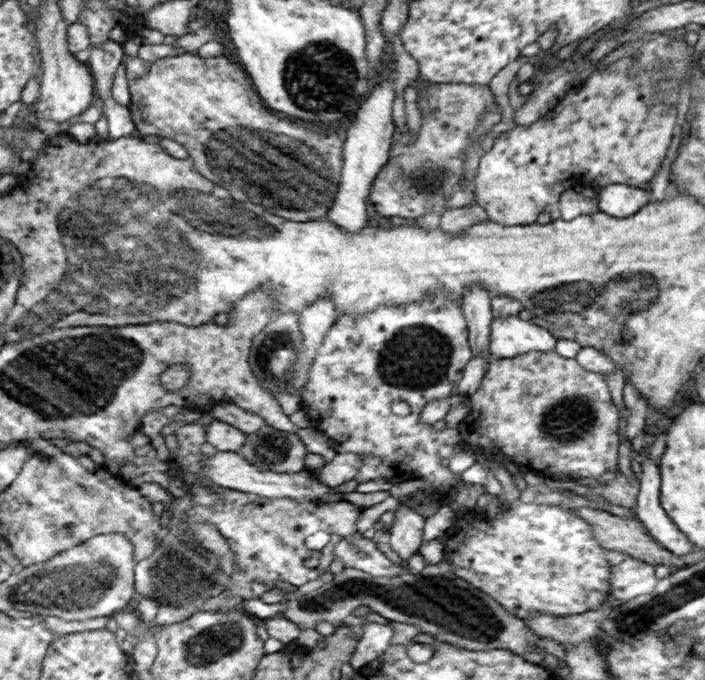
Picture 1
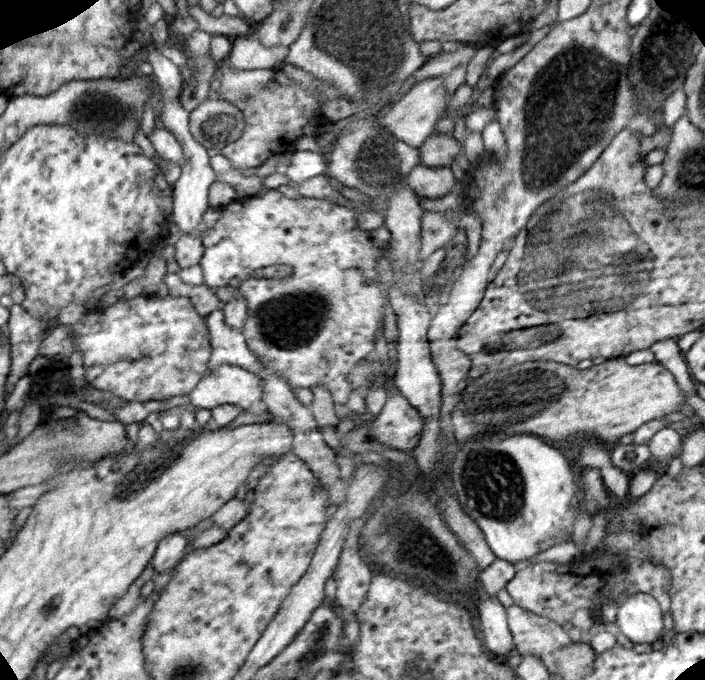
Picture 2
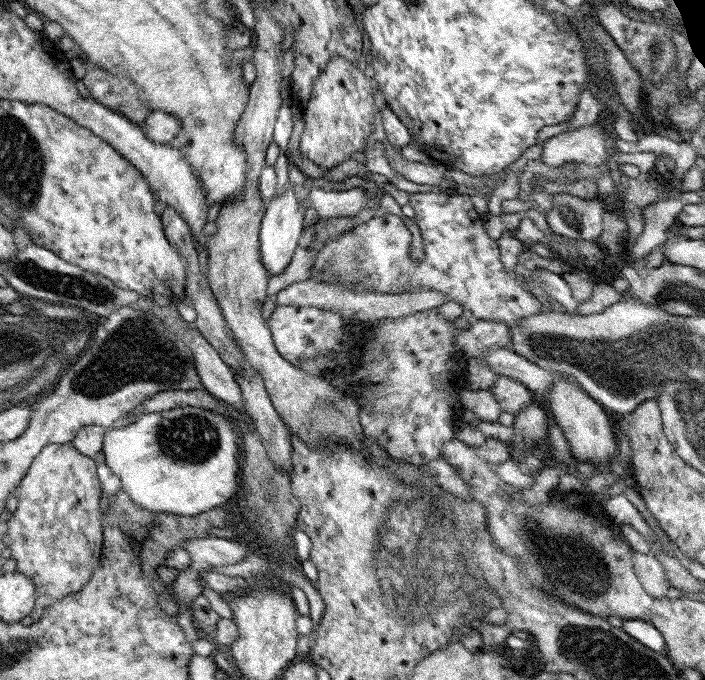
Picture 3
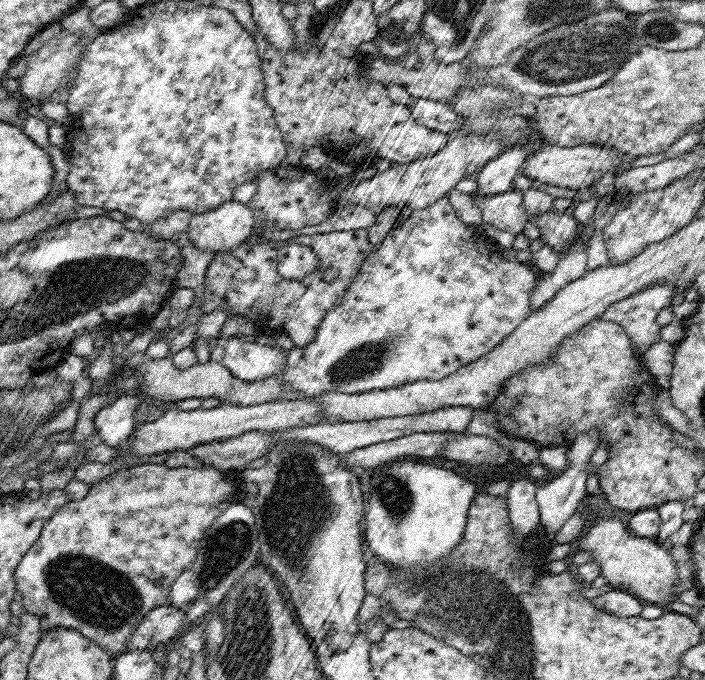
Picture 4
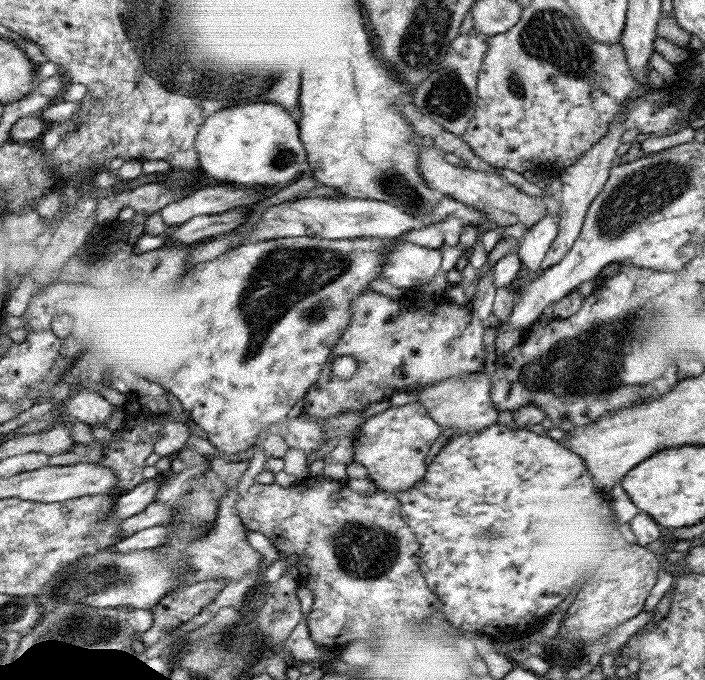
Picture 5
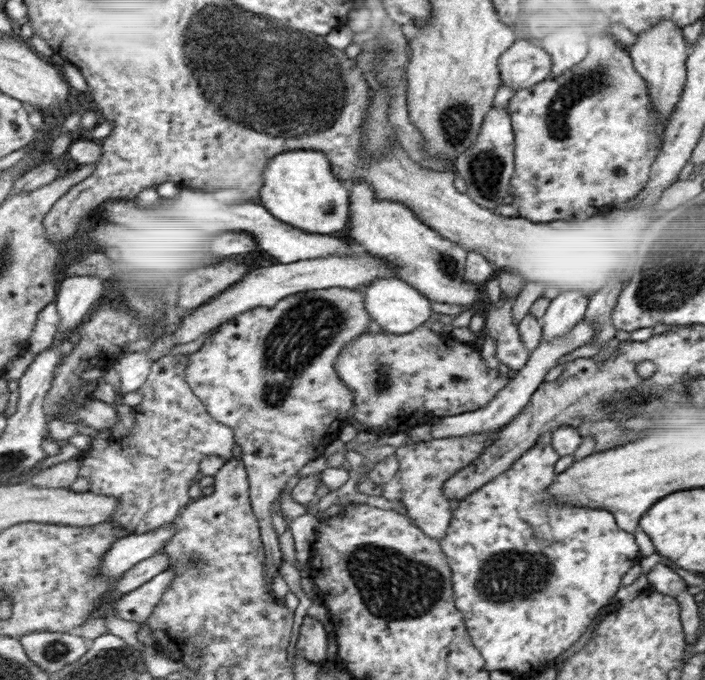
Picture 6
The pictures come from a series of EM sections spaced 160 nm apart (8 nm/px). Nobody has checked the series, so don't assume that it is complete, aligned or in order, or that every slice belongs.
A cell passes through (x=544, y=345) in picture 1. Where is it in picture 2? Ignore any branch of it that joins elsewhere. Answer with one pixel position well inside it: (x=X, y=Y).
(x=227, y=384)

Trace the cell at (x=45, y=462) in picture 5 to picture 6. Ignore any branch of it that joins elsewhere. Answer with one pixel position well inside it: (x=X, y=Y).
(x=65, y=475)

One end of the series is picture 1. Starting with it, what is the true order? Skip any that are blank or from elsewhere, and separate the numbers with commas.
1, 2, 3, 4, 5, 6

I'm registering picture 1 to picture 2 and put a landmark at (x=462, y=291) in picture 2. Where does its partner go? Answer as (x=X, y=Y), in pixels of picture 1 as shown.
(x=260, y=313)

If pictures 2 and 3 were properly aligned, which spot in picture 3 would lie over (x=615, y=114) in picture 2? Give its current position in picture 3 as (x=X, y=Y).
(x=552, y=614)

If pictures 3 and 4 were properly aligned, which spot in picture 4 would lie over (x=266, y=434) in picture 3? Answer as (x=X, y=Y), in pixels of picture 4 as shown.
(x=422, y=443)

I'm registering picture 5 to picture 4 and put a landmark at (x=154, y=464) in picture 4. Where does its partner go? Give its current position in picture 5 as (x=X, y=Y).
(x=518, y=172)

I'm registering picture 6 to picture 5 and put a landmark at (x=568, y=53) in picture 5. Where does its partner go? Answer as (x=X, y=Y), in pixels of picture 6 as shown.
(x=616, y=92)

